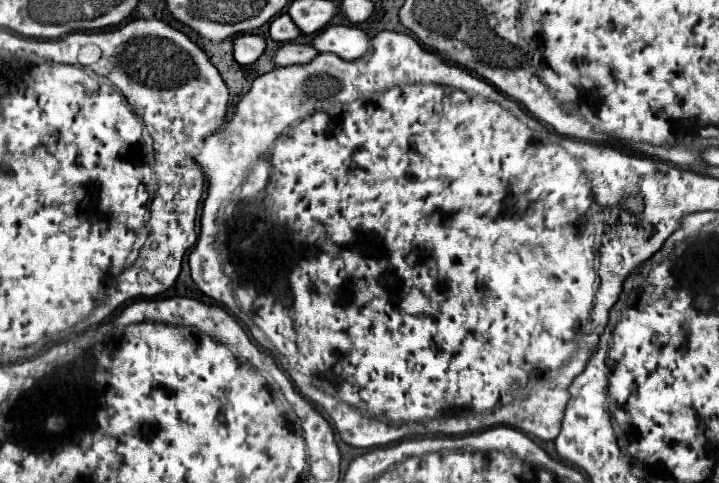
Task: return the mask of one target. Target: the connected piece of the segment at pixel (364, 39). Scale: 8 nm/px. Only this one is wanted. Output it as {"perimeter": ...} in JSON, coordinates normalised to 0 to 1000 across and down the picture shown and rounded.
{"perimeter":[[[456,54],[434,83],[434,95],[442,108],[462,108],[476,124],[495,124],[515,99],[515,79],[506,62],[495,54]]]}

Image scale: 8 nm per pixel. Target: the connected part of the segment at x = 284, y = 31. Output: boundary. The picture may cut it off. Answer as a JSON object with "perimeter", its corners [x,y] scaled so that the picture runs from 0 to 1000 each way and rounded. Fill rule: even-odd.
{"perimeter":[[[392,25],[389,33],[384,33],[376,50],[376,79],[384,87],[406,87],[409,79],[417,75],[417,62],[412,58],[412,50],[406,46],[406,37]]]}

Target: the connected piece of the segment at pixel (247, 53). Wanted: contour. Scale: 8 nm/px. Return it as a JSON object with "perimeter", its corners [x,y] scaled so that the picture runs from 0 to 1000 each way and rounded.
{"perimeter":[[[334,70],[325,79],[325,124],[337,137],[345,137],[359,124],[359,116],[367,108],[370,87],[359,70]]]}

